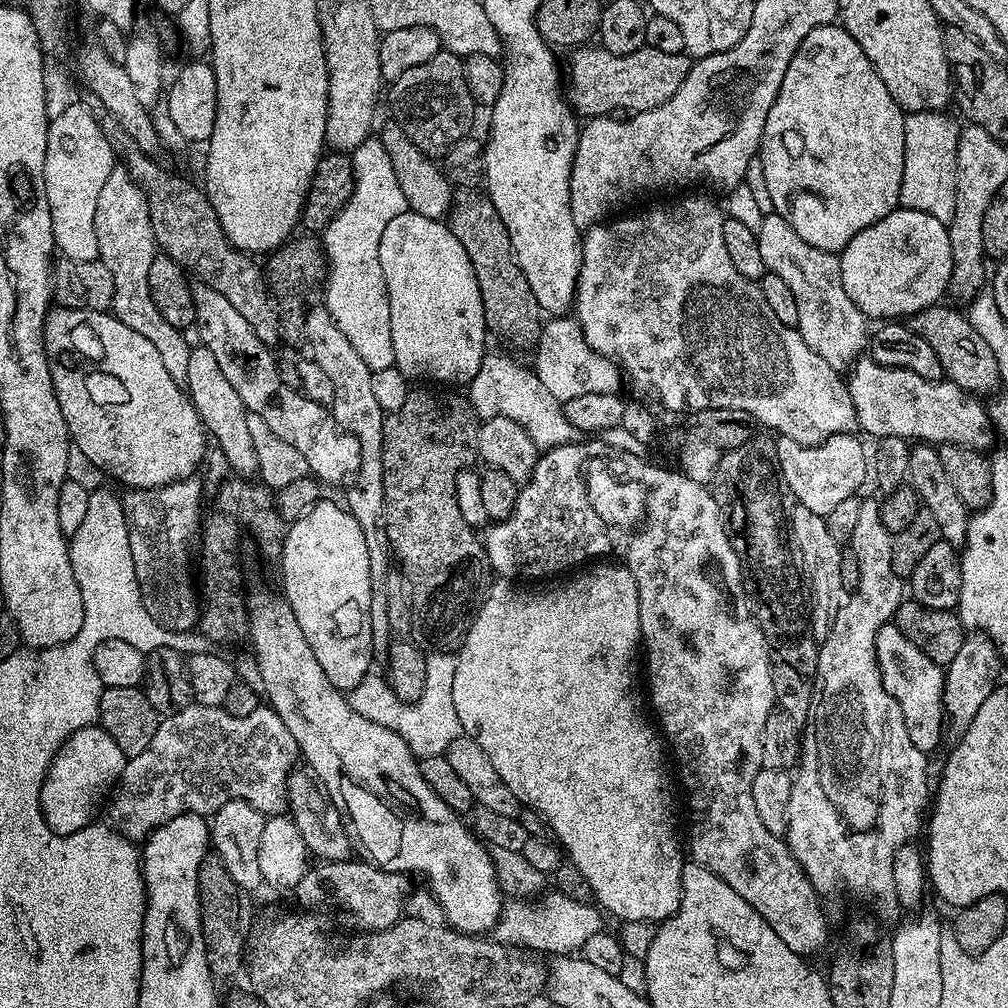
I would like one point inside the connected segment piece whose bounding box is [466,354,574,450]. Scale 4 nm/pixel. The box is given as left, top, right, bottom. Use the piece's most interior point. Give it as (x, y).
(502, 387)

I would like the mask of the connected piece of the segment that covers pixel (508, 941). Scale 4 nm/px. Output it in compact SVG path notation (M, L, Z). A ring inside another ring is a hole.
M555 890L545 891L539 898L516 898L511 903L509 908L507 905L501 911L500 920L494 929L494 939L499 944L531 950L536 954L564 954L569 950L583 949L586 938L602 928L601 913L591 903L571 900L566 894Z

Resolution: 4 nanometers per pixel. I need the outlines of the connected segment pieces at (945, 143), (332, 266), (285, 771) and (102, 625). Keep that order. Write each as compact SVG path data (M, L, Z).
M947 111L910 112L904 117L904 165L902 166L902 186L899 207L922 210L930 218L949 224L954 218L954 198L956 197L956 151L961 125L948 117Z
M378 138L363 140L350 153L352 161L352 197L346 202L341 212L329 222L322 233L322 247L326 257L326 285L328 284L328 301L326 307L331 312L336 324L346 334L350 343L358 350L358 355L373 372L385 370L395 365L394 347L390 332L390 302L387 286L379 262L379 238L388 222L398 214L408 211L406 198L402 198L402 189L398 187L398 178L394 178L394 166L390 166L390 157Z
M194 702L189 708L165 715L161 719L154 738L150 738L150 746L146 746L146 750L142 750L142 754L131 757L125 763L128 765L123 765L118 787L110 800L110 805L112 804L111 827L115 828L117 832L121 832L127 840L140 842L147 838L155 828L170 822L170 818L178 818L184 812L197 812L199 816L207 817L222 806L226 806L226 802L231 800L245 800L250 806L254 806L254 810L265 814L280 811L283 813L288 807L288 777L292 775L300 759L300 747L298 742L294 742L294 734L290 734L290 730L286 730L286 722L282 722L282 718L278 718L278 714L271 706L262 706L258 710L254 710L254 714L246 714L246 718L234 718L234 714L230 714L223 706L211 708Z
M108 486L89 493L85 521L70 538L69 552L75 581L82 591L83 622L76 632L76 639L78 646L84 646L86 663L91 664L94 650L110 638L121 639L145 654L155 648L173 648L184 654L193 647L193 637L189 633L165 628L146 610L136 581L134 558L130 554L129 527L126 526L123 501Z

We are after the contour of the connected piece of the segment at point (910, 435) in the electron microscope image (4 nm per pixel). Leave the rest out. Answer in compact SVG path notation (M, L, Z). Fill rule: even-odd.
M861 358L847 373L846 383L861 433L869 436L901 436L909 442L933 446L953 444L972 448L979 453L988 450L984 448L993 447L994 425L985 405L971 392L962 390L947 378L927 380L922 378L922 374L882 366L870 358Z

